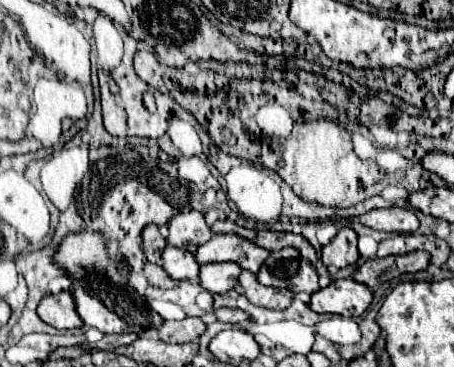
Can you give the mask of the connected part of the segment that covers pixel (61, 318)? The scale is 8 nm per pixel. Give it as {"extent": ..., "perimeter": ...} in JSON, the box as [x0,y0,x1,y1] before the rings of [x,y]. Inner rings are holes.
{"extent":[38,291,82,331],"perimeter":[[[62,291],[58,295],[44,297],[38,305],[38,317],[44,323],[48,323],[48,325],[52,325],[54,329],[60,329],[60,331],[82,327],[82,321],[76,313],[70,291]]]}

